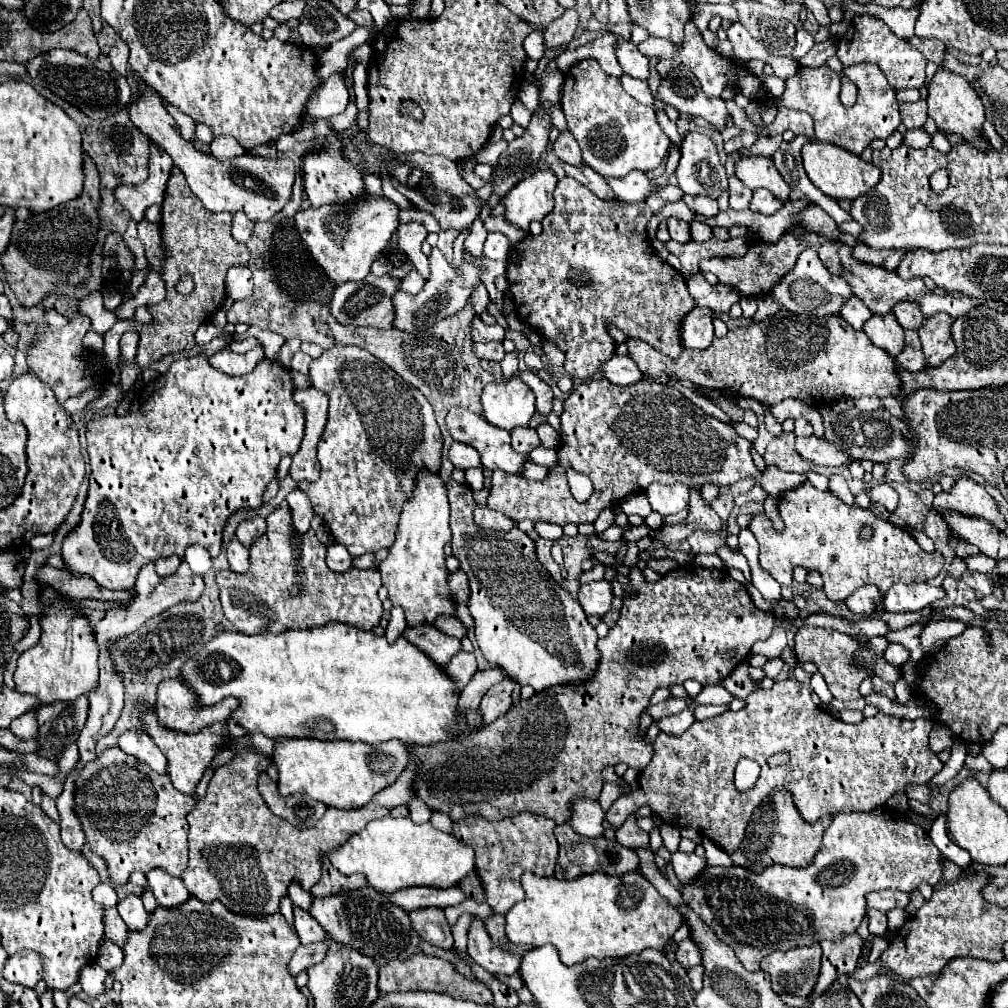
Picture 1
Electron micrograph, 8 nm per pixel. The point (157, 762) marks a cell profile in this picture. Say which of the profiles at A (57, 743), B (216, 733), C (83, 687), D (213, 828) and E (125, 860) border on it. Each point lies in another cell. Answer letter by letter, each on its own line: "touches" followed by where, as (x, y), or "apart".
A: apart
B: touches (158, 747)
C: apart
D: apart
E: touches (140, 760)

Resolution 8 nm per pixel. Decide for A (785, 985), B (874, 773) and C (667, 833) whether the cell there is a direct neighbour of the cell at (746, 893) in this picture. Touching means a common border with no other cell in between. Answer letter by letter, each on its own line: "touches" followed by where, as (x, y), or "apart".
A: touches (785, 950)
B: touches (859, 811)
C: apart

